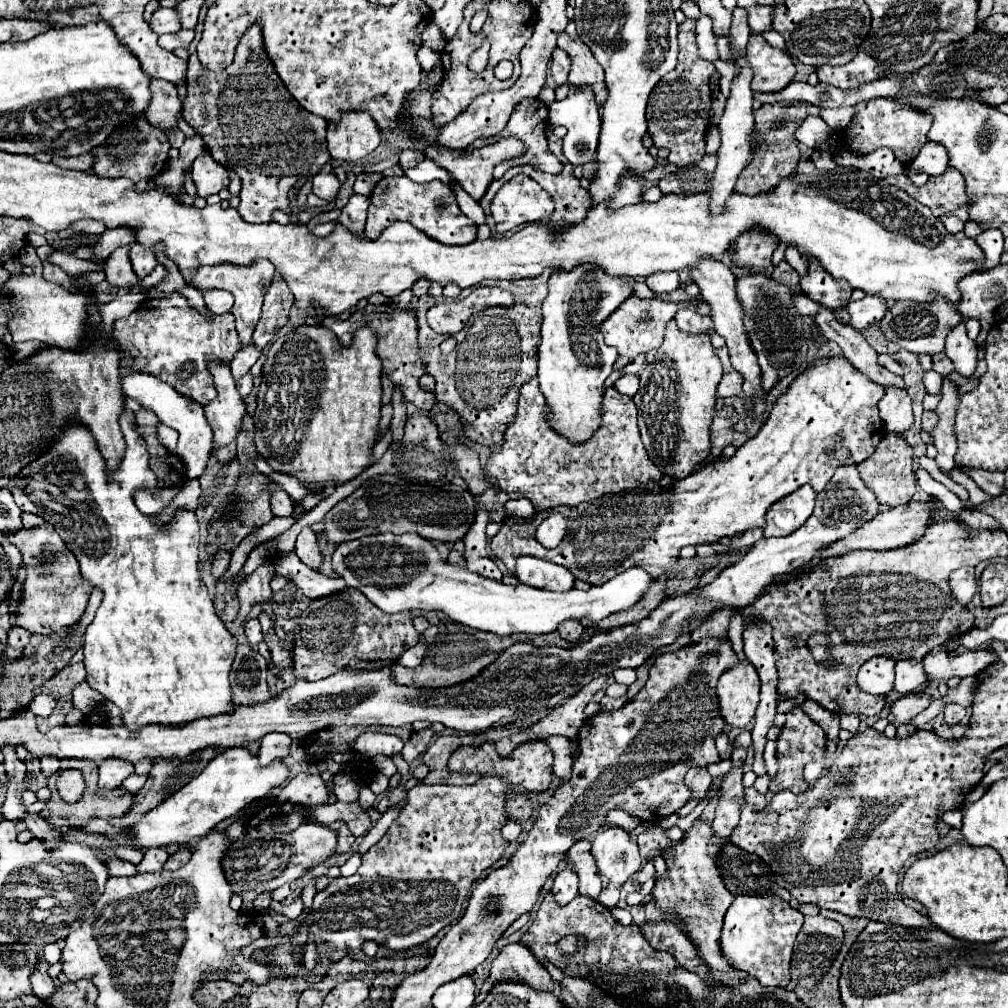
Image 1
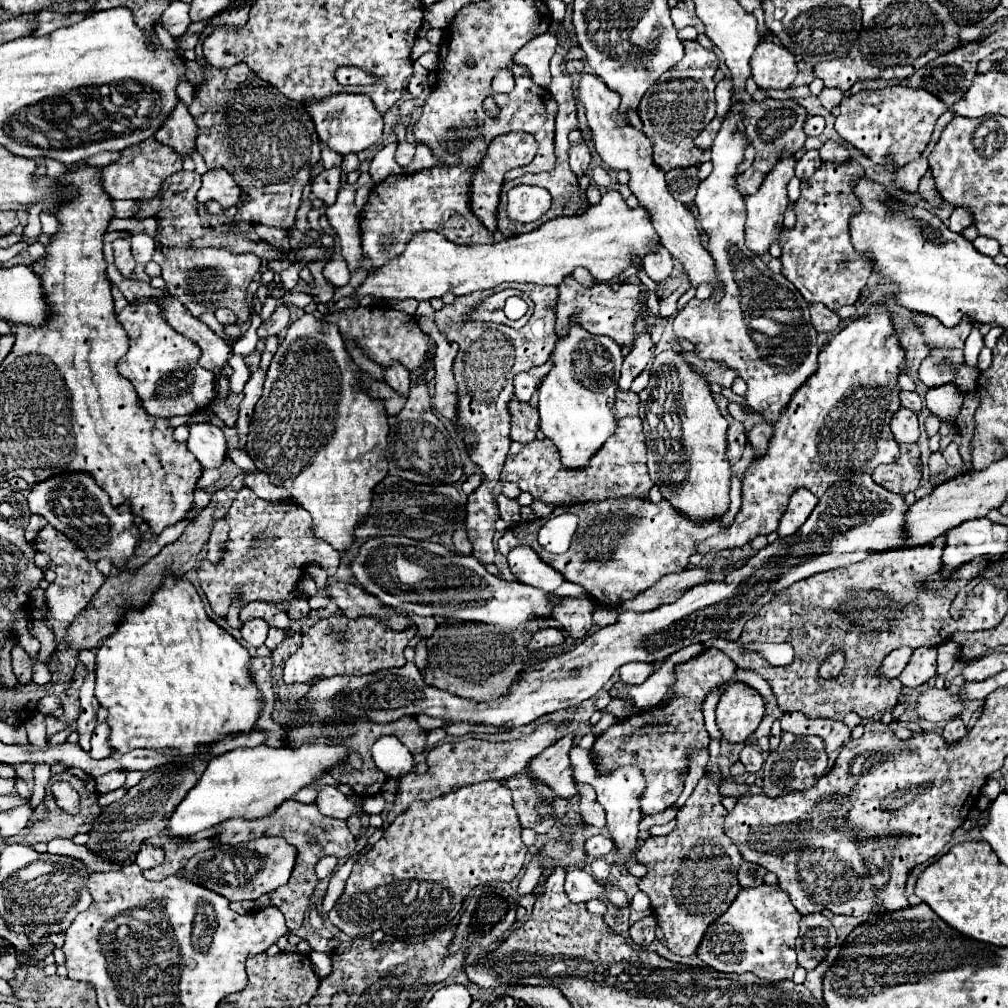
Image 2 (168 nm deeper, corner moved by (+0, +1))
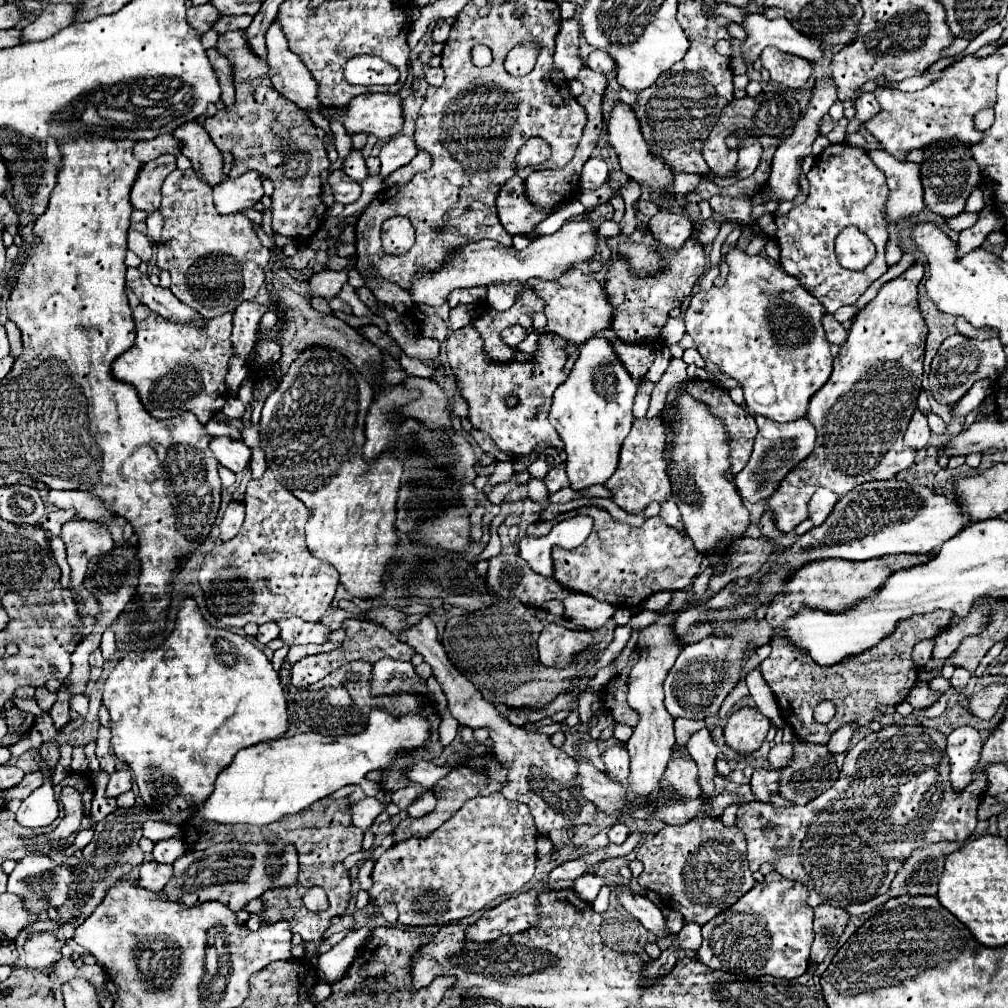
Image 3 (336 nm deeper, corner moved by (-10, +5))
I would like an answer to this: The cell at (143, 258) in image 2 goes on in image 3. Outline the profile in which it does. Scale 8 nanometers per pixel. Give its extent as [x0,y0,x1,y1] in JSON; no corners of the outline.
[147,210,163,242]

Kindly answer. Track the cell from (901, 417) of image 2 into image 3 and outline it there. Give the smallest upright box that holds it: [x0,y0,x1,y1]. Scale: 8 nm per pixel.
[905,410,931,450]

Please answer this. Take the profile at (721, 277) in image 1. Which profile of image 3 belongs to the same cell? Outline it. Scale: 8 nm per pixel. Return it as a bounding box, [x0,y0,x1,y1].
[609,104,673,194]

